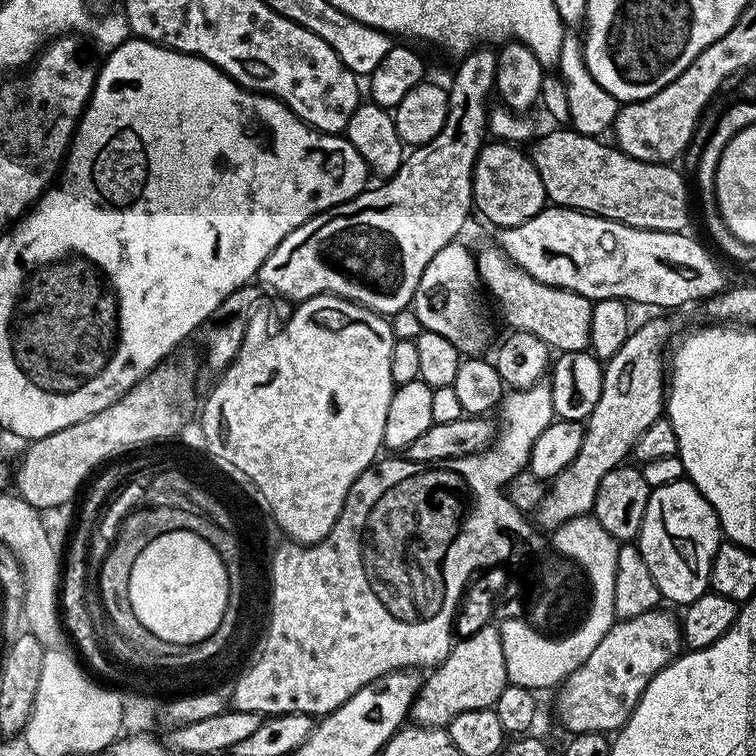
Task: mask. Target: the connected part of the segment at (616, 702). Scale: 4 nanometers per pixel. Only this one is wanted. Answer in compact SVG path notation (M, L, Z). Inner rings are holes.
M665 610L638 614L638 618L630 618L613 623L613 628L601 635L594 650L585 655L582 663L565 676L559 685L556 696L556 712L560 720L569 728L569 733L603 732L615 734L624 727L624 723L632 717L632 711L638 706L640 695L646 686L666 665L672 663L682 652L682 637L677 617Z

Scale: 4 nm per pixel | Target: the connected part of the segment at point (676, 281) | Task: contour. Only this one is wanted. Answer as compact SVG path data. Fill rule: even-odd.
M548 204L534 218L516 227L503 228L497 235L497 247L503 249L519 268L526 270L530 278L538 278L538 282L558 289L570 290L593 303L622 300L628 304L636 302L656 308L678 308L719 295L728 284L721 266L709 250L685 231L640 229L590 212Z

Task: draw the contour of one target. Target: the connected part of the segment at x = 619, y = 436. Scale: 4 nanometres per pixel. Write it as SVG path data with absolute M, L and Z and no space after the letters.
M648 320L644 325L633 327L628 333L622 350L603 365L604 381L598 406L589 414L584 424L582 450L574 454L574 462L566 470L553 476L547 485L544 500L534 513L534 519L545 530L557 528L579 516L592 512L598 486L610 470L621 467L626 458L633 455L633 448L650 429L652 423L661 419L666 408L666 352L664 347L672 336L672 324L668 320Z

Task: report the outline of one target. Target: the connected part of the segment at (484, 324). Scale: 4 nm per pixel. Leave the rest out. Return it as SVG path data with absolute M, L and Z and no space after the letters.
M460 243L442 246L442 250L438 250L438 254L430 258L426 270L422 270L422 278L418 282L411 307L415 309L423 331L450 338L450 342L454 342L461 353L480 354L488 344L488 320L480 309L482 285L473 249Z

